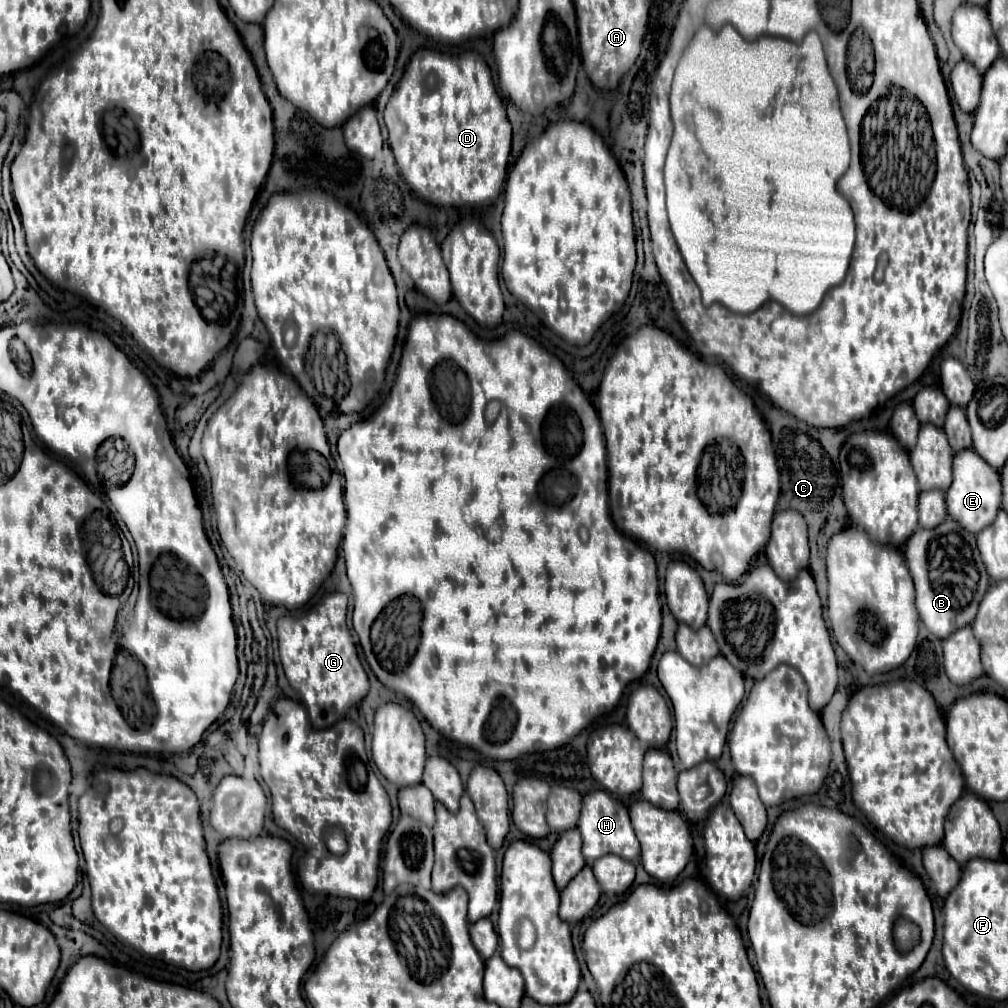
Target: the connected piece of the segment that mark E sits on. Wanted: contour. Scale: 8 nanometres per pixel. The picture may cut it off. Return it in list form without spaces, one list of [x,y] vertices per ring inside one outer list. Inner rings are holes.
[[[973,449],[959,451],[959,455],[953,459],[953,483],[945,495],[945,503],[949,517],[953,517],[963,529],[977,535],[995,521],[1001,507],[999,471],[995,471],[989,463],[983,463],[983,459],[979,459]]]

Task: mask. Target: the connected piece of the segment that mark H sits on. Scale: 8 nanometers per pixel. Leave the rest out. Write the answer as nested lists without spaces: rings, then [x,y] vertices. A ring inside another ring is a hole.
[[[593,791],[583,797],[583,811],[579,817],[579,831],[583,837],[583,857],[587,865],[603,855],[619,855],[625,861],[633,861],[639,857],[639,841],[635,839],[629,813],[623,803],[611,799],[605,791]]]

